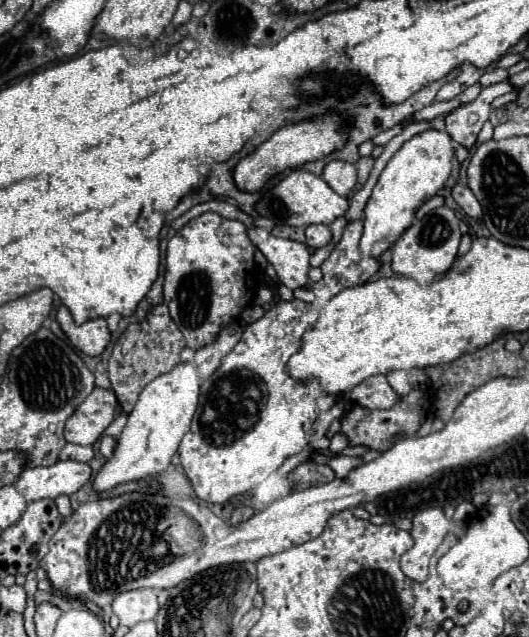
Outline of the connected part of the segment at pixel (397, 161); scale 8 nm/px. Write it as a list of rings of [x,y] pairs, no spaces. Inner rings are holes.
[[[427,129],[417,133],[403,147],[389,159],[385,165],[377,185],[373,187],[373,195],[365,205],[363,221],[363,237],[359,249],[367,257],[379,257],[391,243],[399,239],[399,235],[411,225],[415,219],[415,211],[445,185],[447,177],[451,175],[451,161],[455,155],[453,139],[447,131]]]

